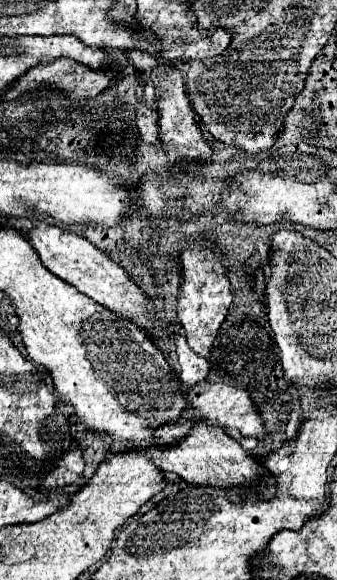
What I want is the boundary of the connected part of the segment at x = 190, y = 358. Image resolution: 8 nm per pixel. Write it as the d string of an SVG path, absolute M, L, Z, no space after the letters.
M181 334L177 336L175 340L175 346L177 346L177 356L179 356L179 364L181 364L181 382L187 384L187 386L193 386L193 382L201 382L209 376L209 362L201 356L197 356L189 344L187 344L187 338Z

